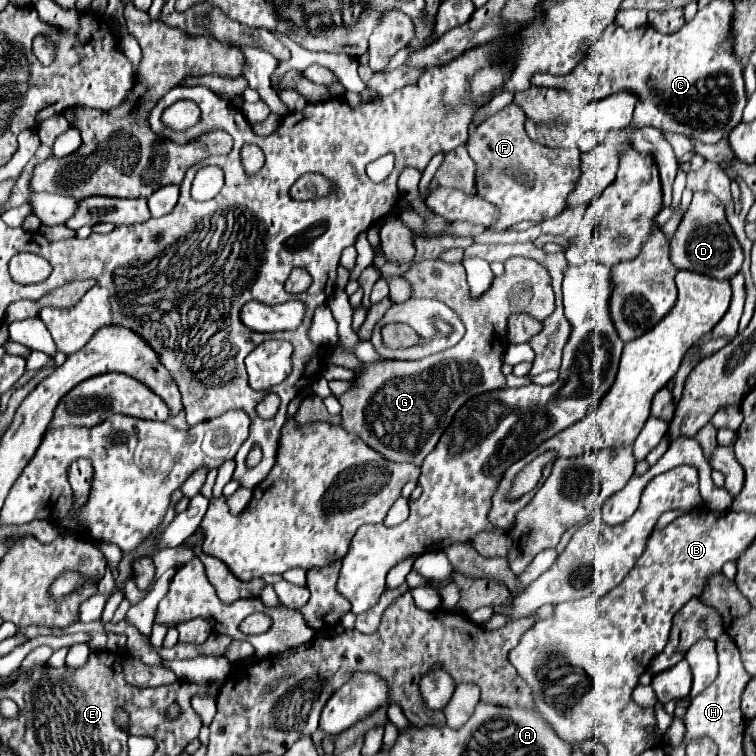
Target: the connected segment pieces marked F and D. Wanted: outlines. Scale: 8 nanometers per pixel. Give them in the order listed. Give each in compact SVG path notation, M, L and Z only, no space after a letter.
M509 104L487 118L467 146L475 162L475 194L501 208L497 224L489 230L503 232L523 220L547 220L561 214L567 196L581 176L579 150L561 150L541 146L525 134L525 112L517 104Z
M693 192L693 200L685 210L669 246L671 260L679 270L691 270L711 278L731 278L743 264L743 250L725 218L725 206L711 192Z

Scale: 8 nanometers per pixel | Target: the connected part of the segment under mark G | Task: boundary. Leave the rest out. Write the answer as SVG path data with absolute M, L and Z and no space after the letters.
M515 256L504 262L504 265L505 274L495 278L493 286L489 286L489 292L479 298L469 296L465 268L461 264L423 260L413 264L403 274L403 278L413 288L413 298L437 298L449 308L455 308L455 312L461 316L467 332L457 346L445 352L417 362L366 364L354 353L339 347L339 344L328 350L328 363L361 371L353 379L353 388L339 396L343 406L341 426L345 426L345 430L357 434L369 448L377 450L387 460L421 466L465 400L471 400L481 392L505 388L501 354L507 348L507 318L523 312L543 322L553 314L555 304L551 276L543 264L531 258Z

